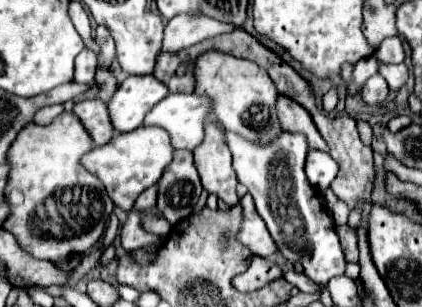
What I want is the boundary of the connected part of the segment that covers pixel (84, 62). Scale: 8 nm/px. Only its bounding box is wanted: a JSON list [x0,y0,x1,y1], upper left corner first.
[75,48,97,84]

